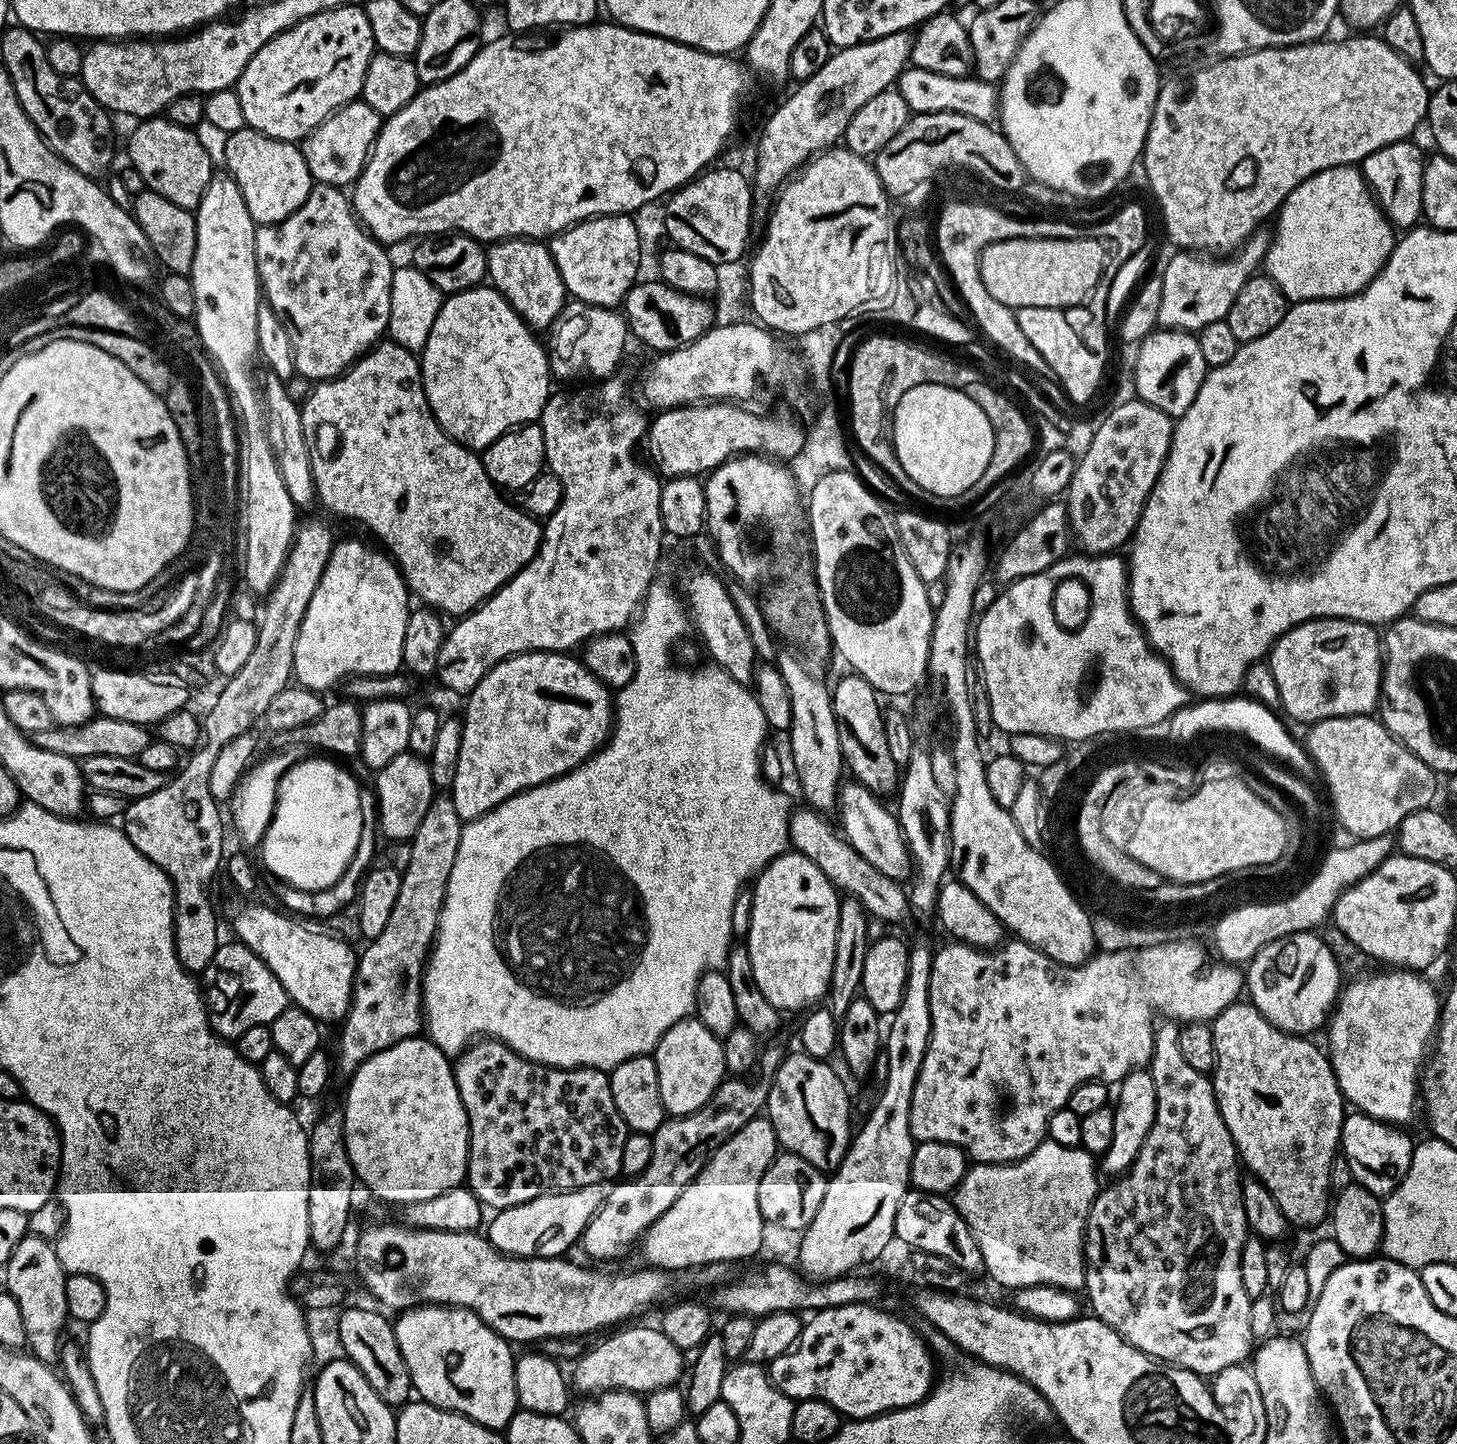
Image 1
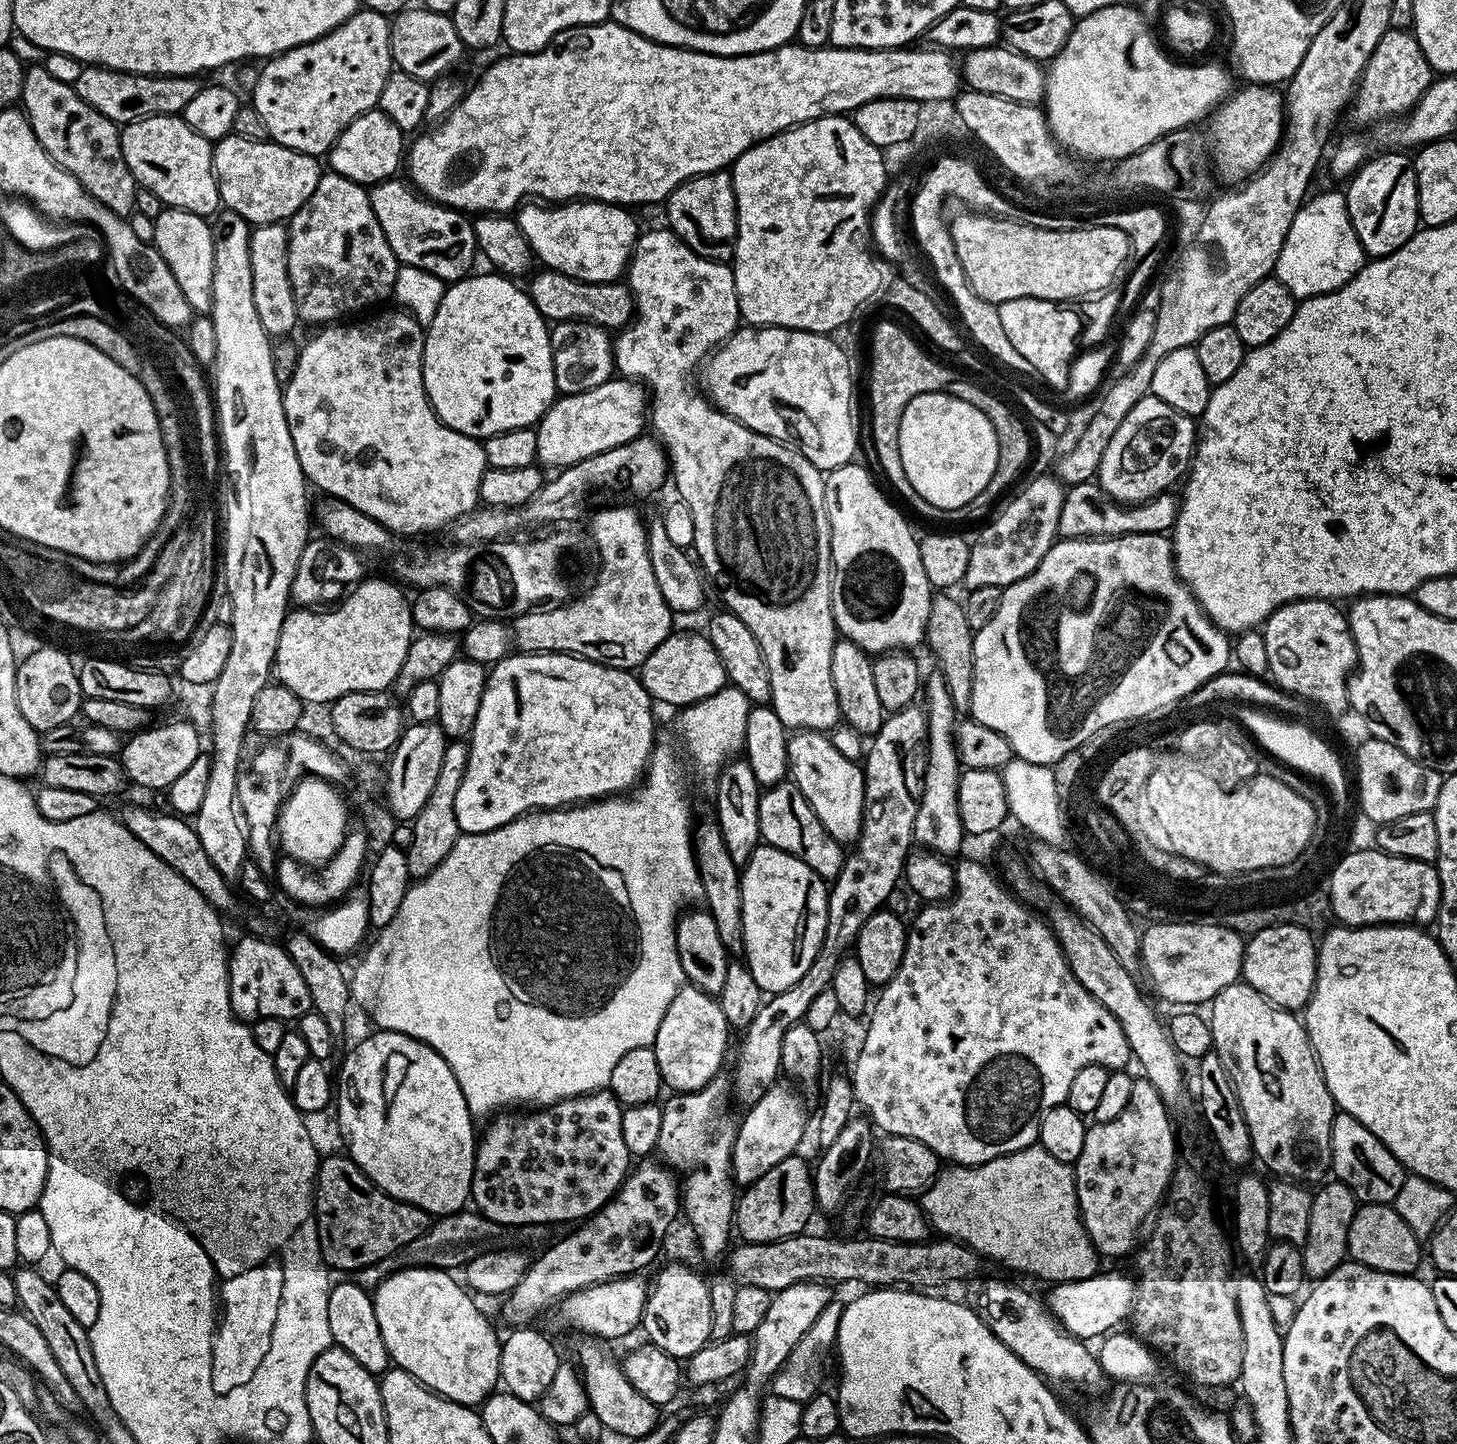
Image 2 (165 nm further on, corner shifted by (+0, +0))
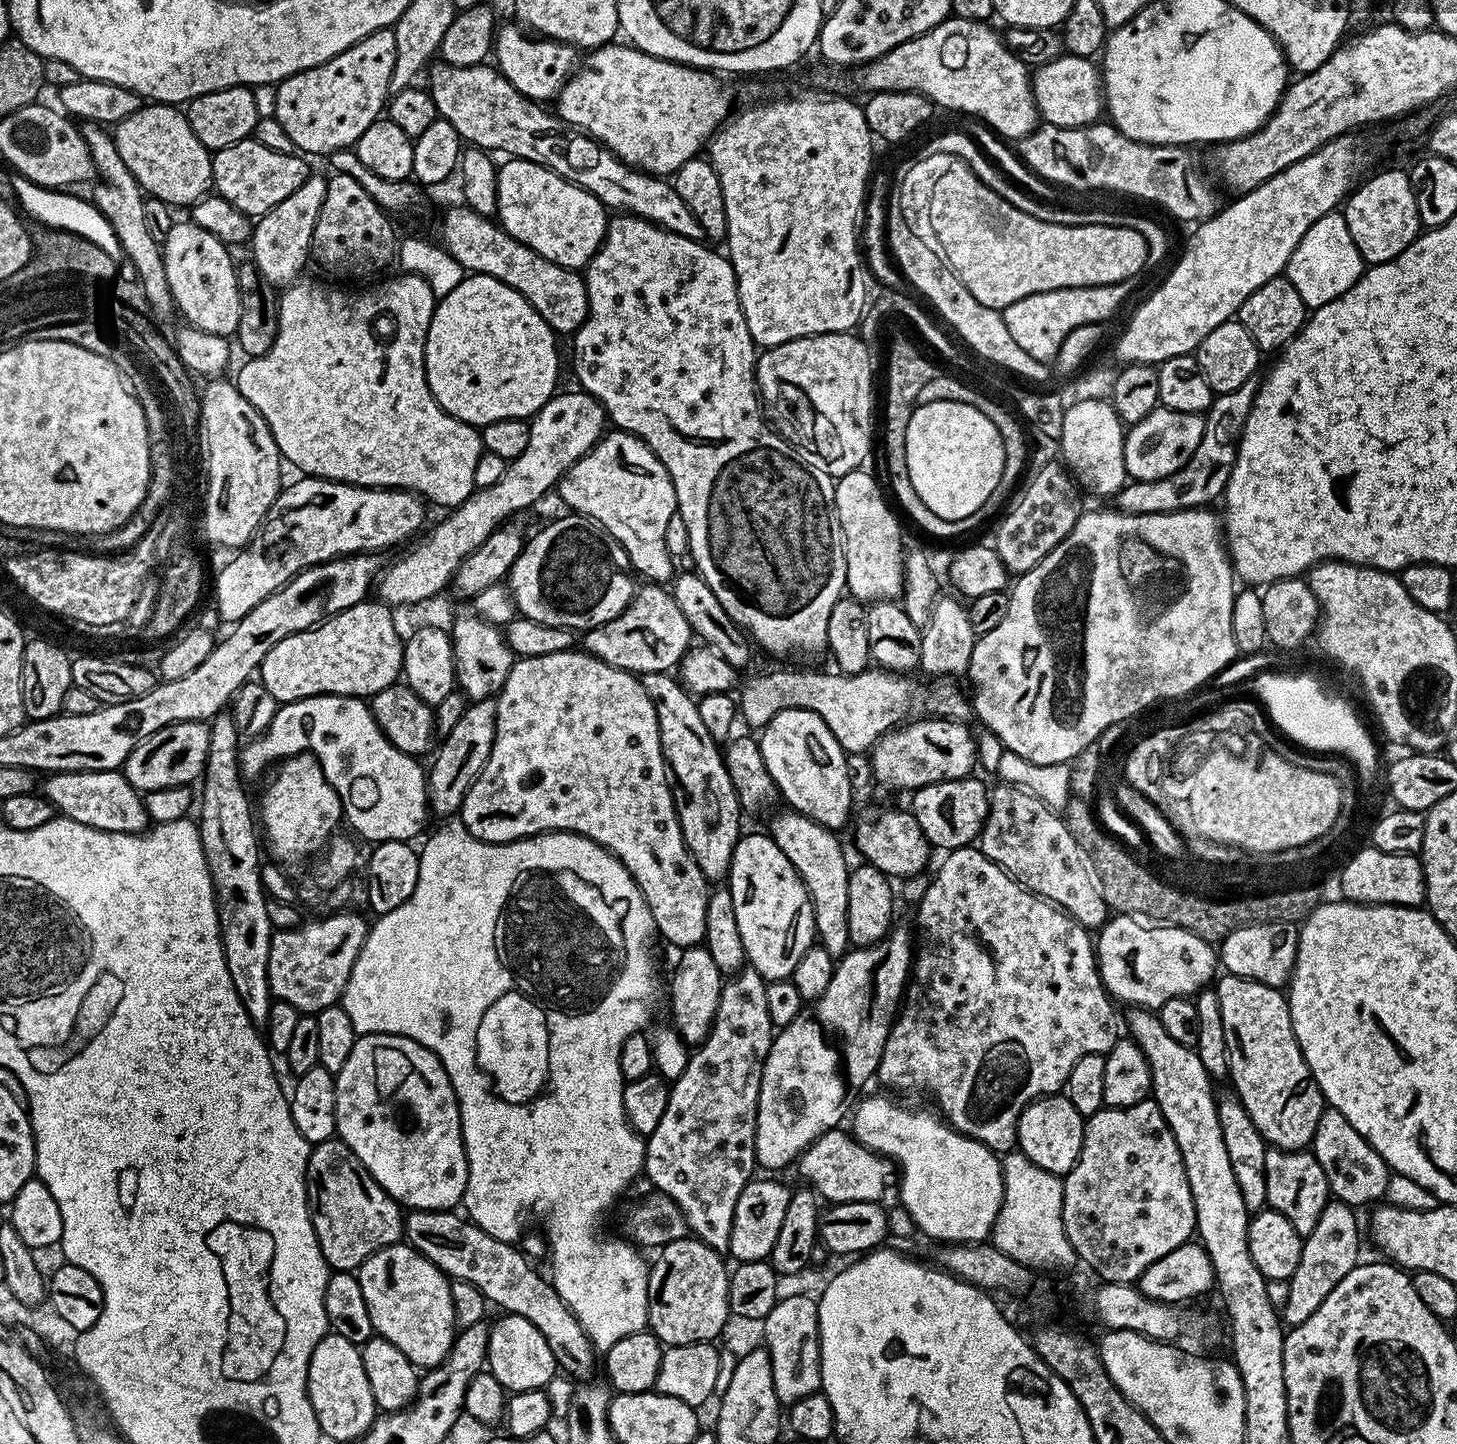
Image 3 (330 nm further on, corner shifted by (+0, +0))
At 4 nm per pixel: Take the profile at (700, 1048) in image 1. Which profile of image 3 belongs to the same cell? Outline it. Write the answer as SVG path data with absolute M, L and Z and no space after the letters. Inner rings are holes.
M703 946L685 948L679 956L680 961L672 972L672 985L668 988L668 1008L672 1011L670 1024L685 1045L699 1046L712 1029L718 1010L722 977L714 958L710 958L707 948Z

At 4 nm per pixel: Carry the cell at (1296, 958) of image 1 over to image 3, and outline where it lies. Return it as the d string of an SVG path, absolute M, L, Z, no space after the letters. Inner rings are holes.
M1255 924L1234 930L1219 941L1218 960L1225 973L1283 989L1292 978L1300 933L1296 924Z

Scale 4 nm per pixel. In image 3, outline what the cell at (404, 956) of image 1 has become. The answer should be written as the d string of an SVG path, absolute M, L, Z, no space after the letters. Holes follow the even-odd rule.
M495 699L471 701L466 714L462 714L462 719L454 725L454 730L443 733L442 739L431 757L431 760L433 759L432 769L429 767L426 772L428 806L433 817L452 818L459 813L470 786L478 778L478 774L482 774L482 770L490 758L490 750L494 746L495 737Z

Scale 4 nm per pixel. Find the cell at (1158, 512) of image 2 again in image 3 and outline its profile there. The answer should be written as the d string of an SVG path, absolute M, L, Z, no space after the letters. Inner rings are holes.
M1253 378L1242 382L1238 390L1219 393L1204 416L1202 442L1198 442L1198 450L1194 450L1192 457L1166 478L1129 479L1114 496L1115 507L1126 514L1170 514L1178 510L1203 508L1211 505L1211 500L1219 501L1224 495L1224 487L1228 485L1236 461L1236 447L1240 444L1240 435L1254 406L1258 389L1260 380Z

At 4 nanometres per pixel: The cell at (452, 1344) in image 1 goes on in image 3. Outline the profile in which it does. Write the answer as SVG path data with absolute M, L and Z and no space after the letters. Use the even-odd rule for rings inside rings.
M407 1242L392 1244L366 1258L358 1275L375 1335L394 1342L417 1369L437 1368L450 1354L458 1331L449 1277Z

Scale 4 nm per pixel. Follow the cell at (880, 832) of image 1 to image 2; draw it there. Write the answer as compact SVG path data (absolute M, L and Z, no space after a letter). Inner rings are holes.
M800 730L788 736L788 771L792 783L802 790L814 814L818 814L818 822L840 845L855 845L864 817L863 767L841 754L825 733Z

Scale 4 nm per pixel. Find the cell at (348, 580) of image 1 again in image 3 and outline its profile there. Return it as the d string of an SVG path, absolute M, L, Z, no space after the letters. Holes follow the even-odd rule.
M376 598L363 600L350 606L337 616L329 616L323 624L306 632L295 632L290 638L282 638L278 646L271 648L260 663L258 679L274 694L280 704L303 702L308 696L358 696L371 698L386 686L401 679L404 666L404 640L395 626L393 609Z

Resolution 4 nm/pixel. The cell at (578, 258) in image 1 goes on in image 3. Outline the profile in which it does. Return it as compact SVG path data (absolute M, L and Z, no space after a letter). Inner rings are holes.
M515 158L505 161L496 174L496 216L500 227L518 242L530 246L530 250L542 254L542 258L550 258L550 262L558 262L558 266L583 269L600 250L608 229L610 216L604 204L598 202L594 194L554 174L554 170L546 170L546 166Z

